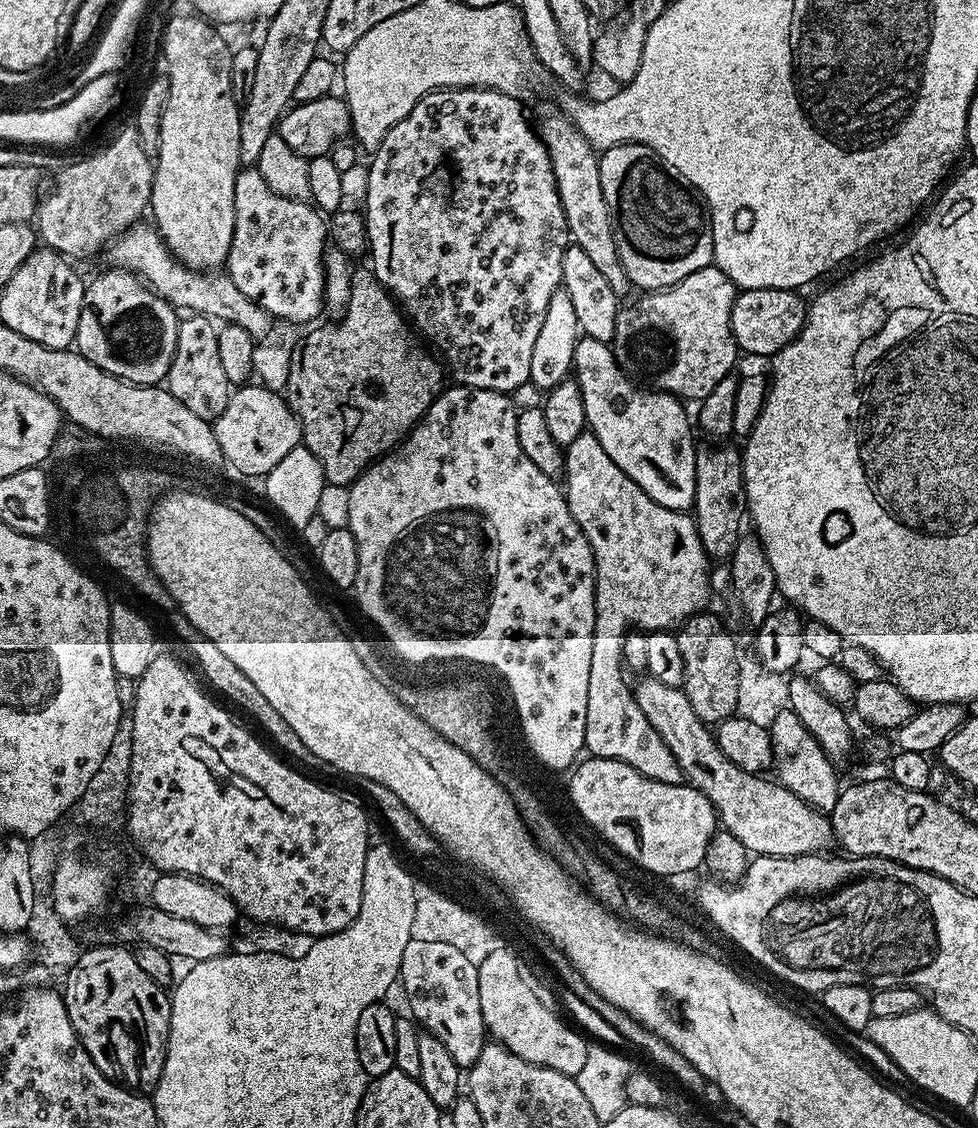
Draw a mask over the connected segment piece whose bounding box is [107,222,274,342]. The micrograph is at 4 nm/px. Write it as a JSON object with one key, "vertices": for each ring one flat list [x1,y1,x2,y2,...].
{"vertices":[[144,222,122,233,112,241,108,252,108,264,113,268,123,268,125,272,133,272,140,277,152,291,164,299,167,304,171,304,177,310,187,310,192,314,201,316,213,316,217,321,224,324,234,324,246,330,256,342,263,341,272,332,274,318,262,306,250,302,238,286,227,274,216,274,211,280,209,273,204,270,188,268,181,260,177,260,164,244,155,227,144,225]]}

